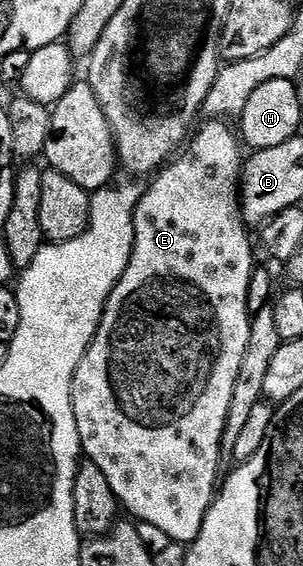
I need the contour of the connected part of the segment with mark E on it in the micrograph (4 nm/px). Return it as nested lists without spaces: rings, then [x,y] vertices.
[[[212,118],[207,122],[209,124],[199,125],[200,133],[198,128],[187,147],[171,163],[155,173],[156,181],[149,188],[143,189],[136,207],[136,216],[132,220],[136,231],[132,257],[122,278],[116,283],[116,289],[110,294],[108,305],[104,307],[104,317],[100,319],[96,336],[92,339],[92,345],[86,350],[72,379],[72,405],[74,418],[78,422],[83,455],[92,460],[94,466],[102,470],[102,474],[106,474],[106,482],[110,482],[110,490],[114,490],[127,515],[129,512],[130,515],[137,516],[132,518],[141,524],[160,527],[173,542],[177,545],[184,544],[183,546],[191,545],[192,541],[198,538],[206,514],[218,492],[218,481],[221,479],[220,459],[222,459],[220,447],[226,430],[230,398],[234,398],[234,382],[238,378],[238,370],[246,354],[246,342],[250,342],[252,325],[252,316],[248,310],[248,291],[254,267],[252,240],[248,237],[249,229],[242,219],[238,203],[238,189],[242,179],[242,155],[240,156],[242,144],[233,125],[232,128],[228,125],[231,123],[220,118]]]

